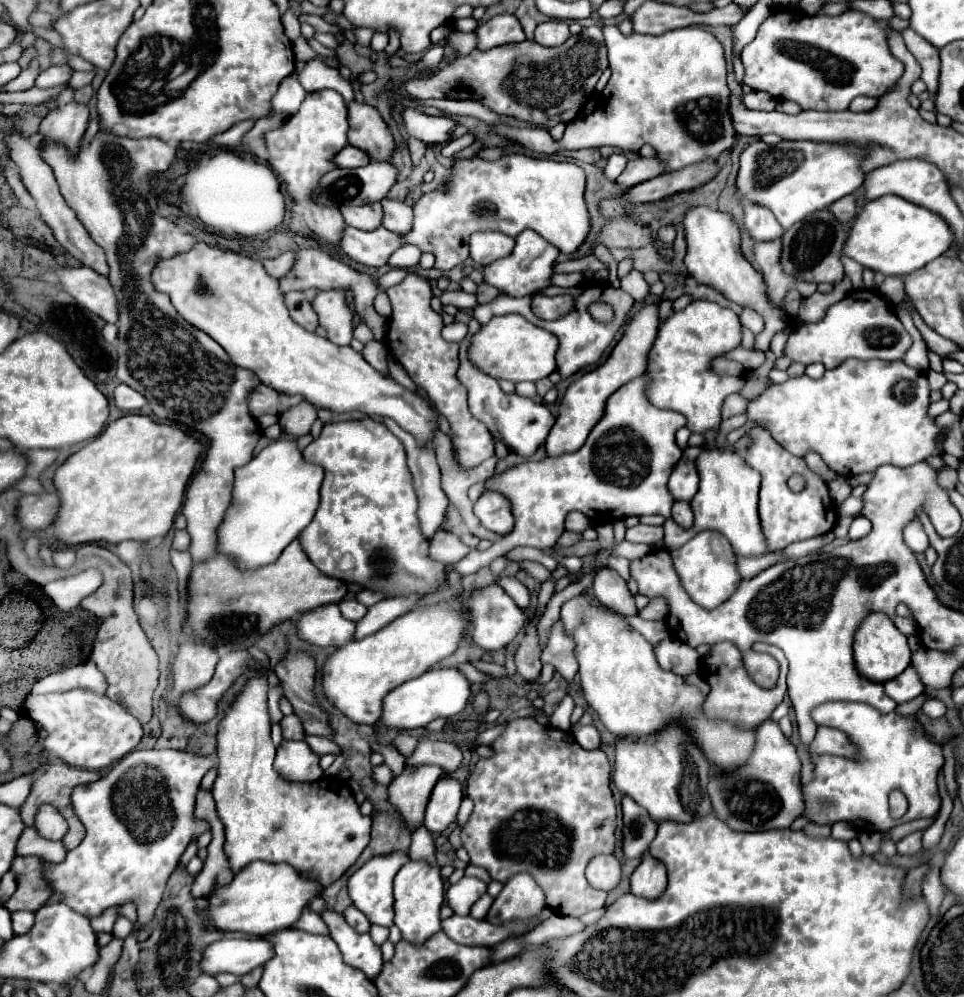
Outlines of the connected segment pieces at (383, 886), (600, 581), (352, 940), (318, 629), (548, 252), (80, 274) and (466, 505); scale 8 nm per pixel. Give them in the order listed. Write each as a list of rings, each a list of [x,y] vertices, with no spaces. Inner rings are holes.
[[[392,852],[388,856],[376,856],[370,862],[366,862],[358,872],[352,874],[352,878],[348,880],[348,892],[350,898],[354,900],[354,906],[358,906],[358,910],[362,910],[366,914],[366,918],[370,918],[370,924],[378,924],[378,926],[386,926],[390,928],[394,922],[394,896],[392,896],[392,880],[396,876],[396,872],[400,870],[402,864],[406,864],[410,858],[406,852]]]
[[[602,566],[594,574],[592,582],[594,596],[610,610],[622,614],[622,616],[634,616],[638,614],[634,598],[626,586],[626,582],[620,578],[620,574],[608,566]]]
[[[326,908],[322,912],[322,918],[330,928],[332,940],[344,954],[344,962],[354,968],[360,968],[370,980],[374,980],[382,972],[384,964],[382,964],[382,952],[372,942],[372,938],[368,934],[358,934],[356,930],[352,930],[346,924],[344,916],[338,912]]]
[[[326,604],[308,612],[300,612],[294,620],[300,640],[318,648],[340,648],[352,640],[356,622],[350,622],[338,610],[338,604]]]
[[[524,230],[522,234],[516,236],[516,246],[510,256],[500,258],[498,262],[492,262],[490,266],[484,266],[484,282],[488,286],[498,288],[502,294],[508,294],[508,296],[538,296],[544,288],[548,288],[552,284],[556,258],[558,258],[556,246],[546,242],[534,230]]]
[[[86,266],[82,268],[58,268],[56,270],[62,288],[76,298],[86,310],[98,314],[102,320],[118,322],[118,300],[110,280]]]
[[[440,428],[434,434],[434,448],[436,448],[436,456],[438,456],[438,466],[440,466],[440,472],[442,472],[442,488],[448,496],[448,500],[458,508],[466,528],[478,538],[488,538],[490,542],[496,542],[500,536],[492,534],[490,530],[486,530],[478,522],[478,518],[472,512],[472,502],[468,500],[466,492],[472,484],[482,482],[482,480],[486,480],[494,474],[498,458],[492,456],[492,458],[484,460],[478,468],[472,468],[472,470],[460,468],[458,462],[456,462],[454,450],[452,450],[452,442]]]

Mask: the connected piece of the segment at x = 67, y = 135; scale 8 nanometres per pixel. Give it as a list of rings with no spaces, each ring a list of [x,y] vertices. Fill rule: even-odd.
[[[68,102],[46,114],[40,124],[42,142],[56,142],[66,146],[70,152],[78,150],[78,140],[84,136],[88,126],[88,106]]]

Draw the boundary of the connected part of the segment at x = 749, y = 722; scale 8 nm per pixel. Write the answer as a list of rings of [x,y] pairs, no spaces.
[[[720,642],[720,644],[714,644],[712,650],[704,656],[704,664],[708,666],[708,684],[712,686],[712,692],[706,696],[706,702],[704,702],[704,712],[708,718],[724,718],[724,720],[730,720],[734,722],[736,726],[758,726],[762,724],[770,712],[784,700],[786,696],[786,674],[788,674],[788,662],[786,662],[786,656],[782,654],[780,648],[774,648],[770,644],[754,644],[752,646],[754,652],[766,652],[766,654],[772,654],[778,664],[780,664],[780,678],[778,678],[778,684],[770,690],[766,688],[760,688],[746,672],[744,664],[742,664],[742,652],[730,644],[730,642]]]

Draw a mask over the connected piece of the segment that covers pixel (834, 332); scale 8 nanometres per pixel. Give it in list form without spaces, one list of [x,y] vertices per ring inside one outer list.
[[[852,290],[846,298],[832,304],[818,322],[802,322],[790,318],[792,334],[786,344],[786,354],[794,362],[812,364],[822,362],[828,370],[838,368],[848,358],[858,360],[900,360],[912,346],[910,334],[904,330],[898,316],[890,310],[886,300],[874,290]]]

